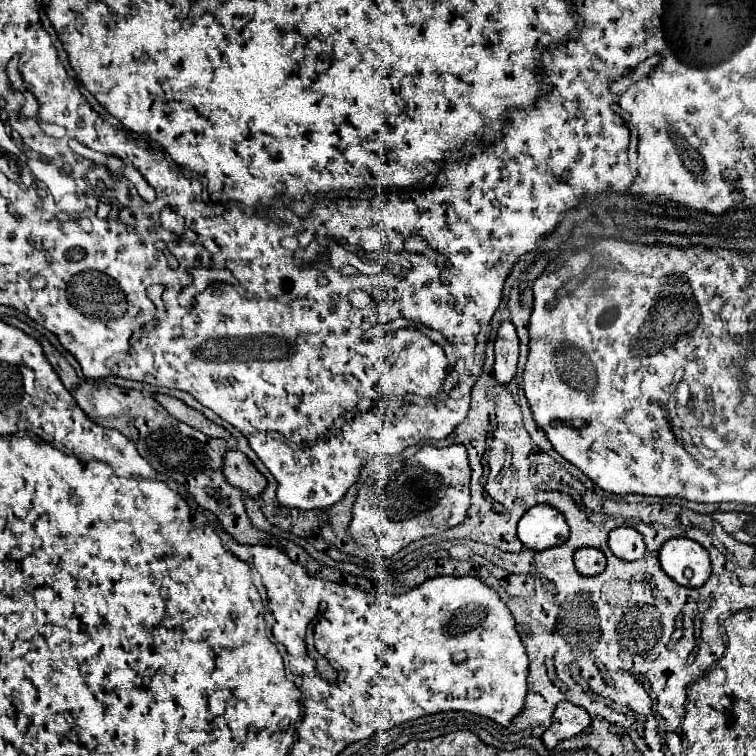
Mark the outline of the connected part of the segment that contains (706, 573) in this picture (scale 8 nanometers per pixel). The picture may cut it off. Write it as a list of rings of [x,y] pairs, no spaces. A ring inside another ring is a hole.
[[[668,539],[658,551],[658,559],[668,577],[684,587],[700,587],[712,573],[708,551],[694,539]]]

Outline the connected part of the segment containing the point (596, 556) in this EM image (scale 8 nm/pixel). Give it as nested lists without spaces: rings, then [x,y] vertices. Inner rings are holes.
[[[580,547],[574,553],[574,563],[578,573],[582,575],[598,575],[606,567],[606,557],[600,549],[594,547]]]

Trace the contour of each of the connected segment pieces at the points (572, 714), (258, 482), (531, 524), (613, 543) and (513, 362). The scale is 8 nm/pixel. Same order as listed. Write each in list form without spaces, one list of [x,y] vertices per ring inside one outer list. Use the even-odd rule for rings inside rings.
[[[566,701],[558,703],[552,719],[554,719],[552,725],[542,735],[542,743],[546,745],[546,749],[554,749],[560,741],[582,733],[592,721],[586,709],[566,703]]]
[[[226,451],[226,461],[224,461],[224,473],[226,479],[234,485],[240,487],[244,493],[248,493],[250,497],[258,497],[262,495],[262,491],[266,489],[268,481],[266,477],[252,465],[252,461],[240,453],[240,451]]]
[[[534,505],[518,523],[518,537],[526,549],[542,551],[562,545],[570,537],[564,515],[550,505]]]
[[[618,527],[610,533],[608,541],[612,553],[624,561],[636,561],[642,559],[646,553],[646,545],[642,541],[642,535],[632,527]]]
[[[504,321],[496,343],[494,343],[494,353],[496,353],[496,363],[494,363],[494,375],[502,385],[508,385],[516,373],[518,365],[518,335],[512,325],[512,321]]]

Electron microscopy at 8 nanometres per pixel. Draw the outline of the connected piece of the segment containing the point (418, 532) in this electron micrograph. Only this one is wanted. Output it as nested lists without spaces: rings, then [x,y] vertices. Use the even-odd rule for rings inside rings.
[[[424,445],[410,459],[392,457],[386,475],[380,475],[378,469],[358,487],[350,535],[368,551],[374,553],[376,549],[384,557],[390,557],[416,539],[458,525],[470,507],[468,481],[470,465],[464,445],[452,445],[446,449]]]

